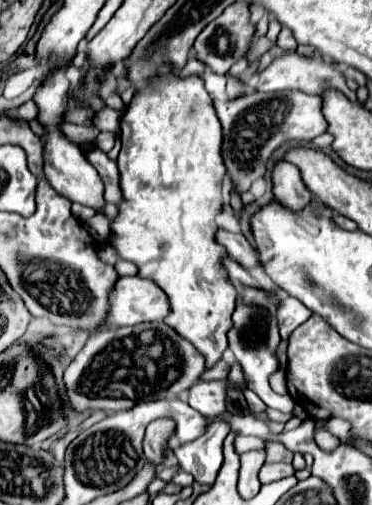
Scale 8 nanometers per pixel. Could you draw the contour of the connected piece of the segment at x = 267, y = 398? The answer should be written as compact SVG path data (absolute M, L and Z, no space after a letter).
M239 304L237 310L233 312L233 330L229 332L229 348L233 350L235 358L241 362L245 380L249 382L249 388L265 402L269 408L277 408L281 412L291 412L295 406L295 400L291 396L279 396L271 390L269 386L269 376L277 370L277 360L275 360L275 348L279 346L279 328L277 328L277 318L273 316L273 310L267 308L255 308L247 304Z

